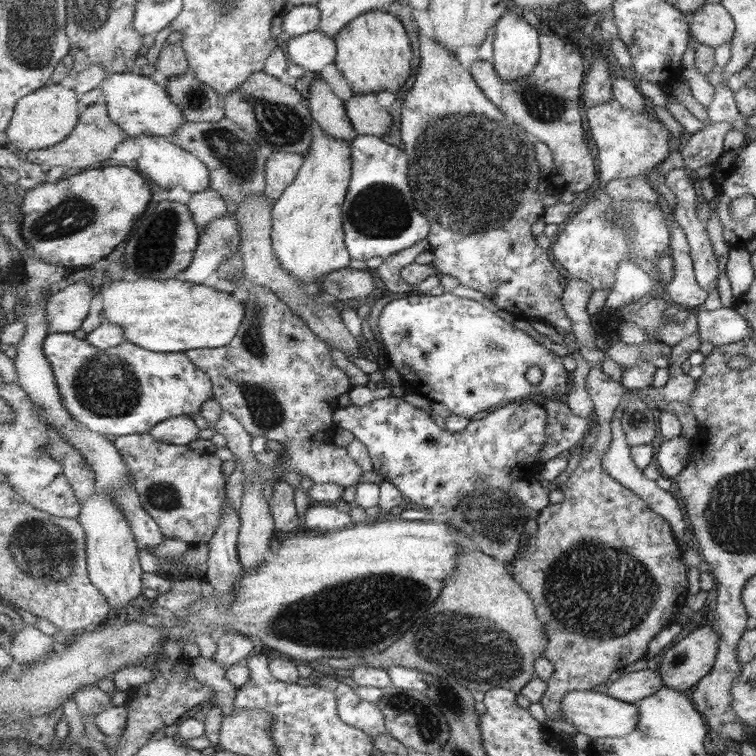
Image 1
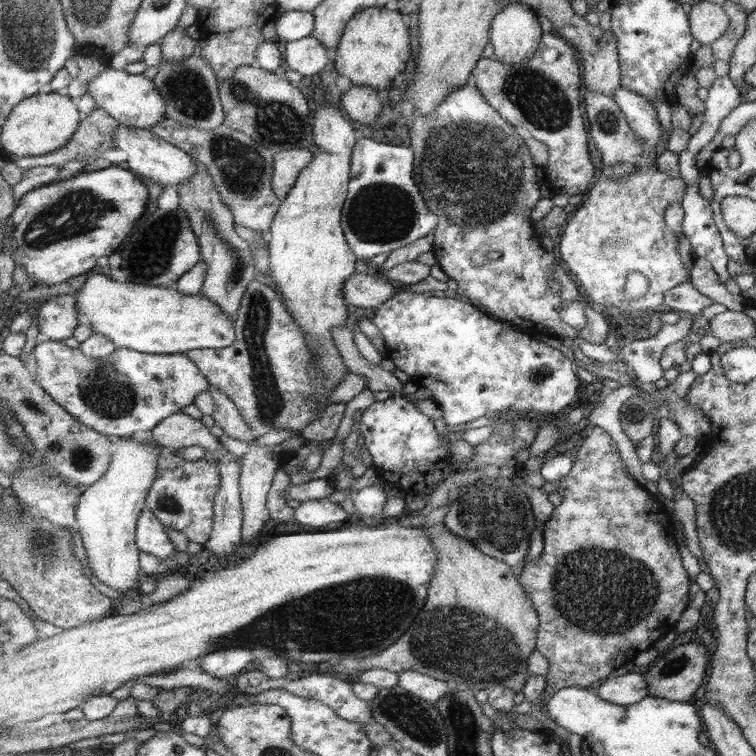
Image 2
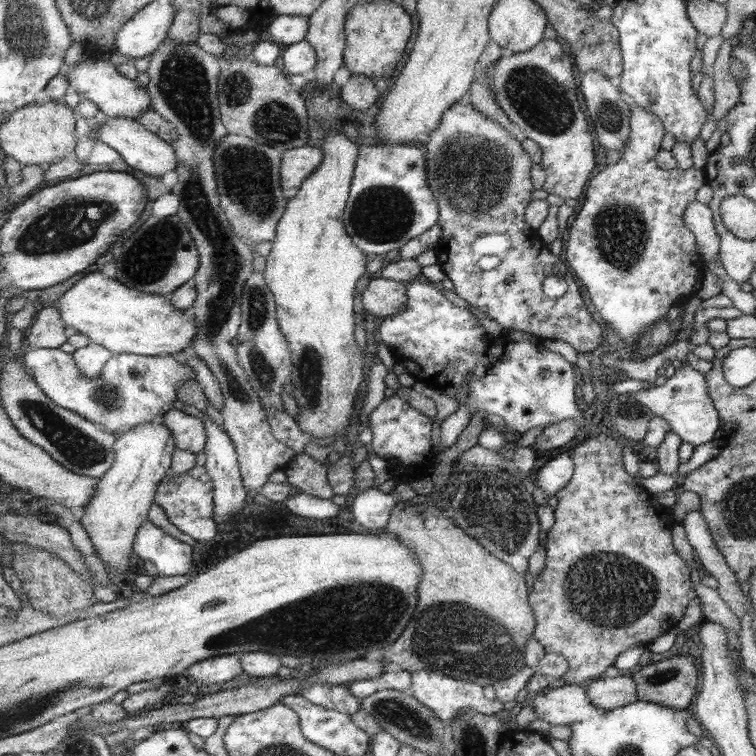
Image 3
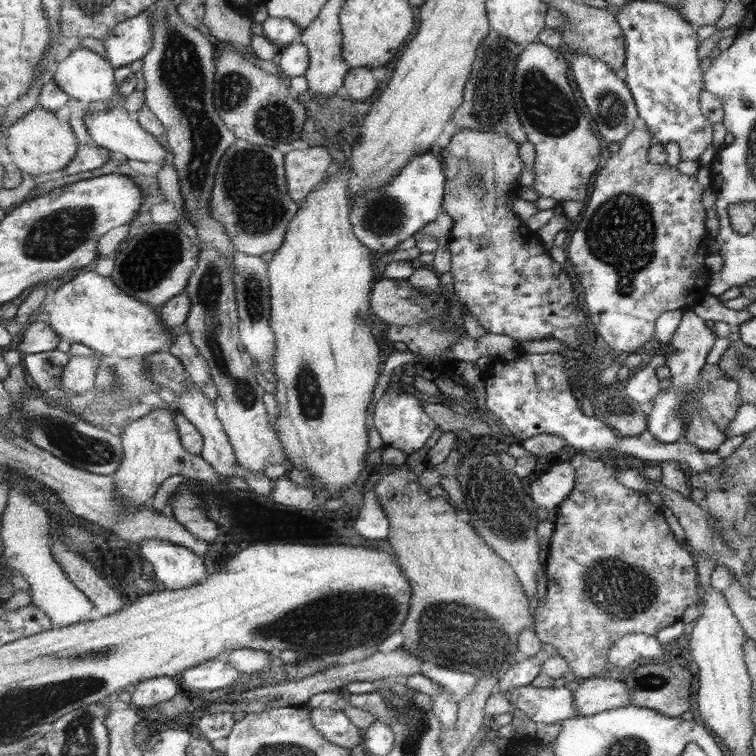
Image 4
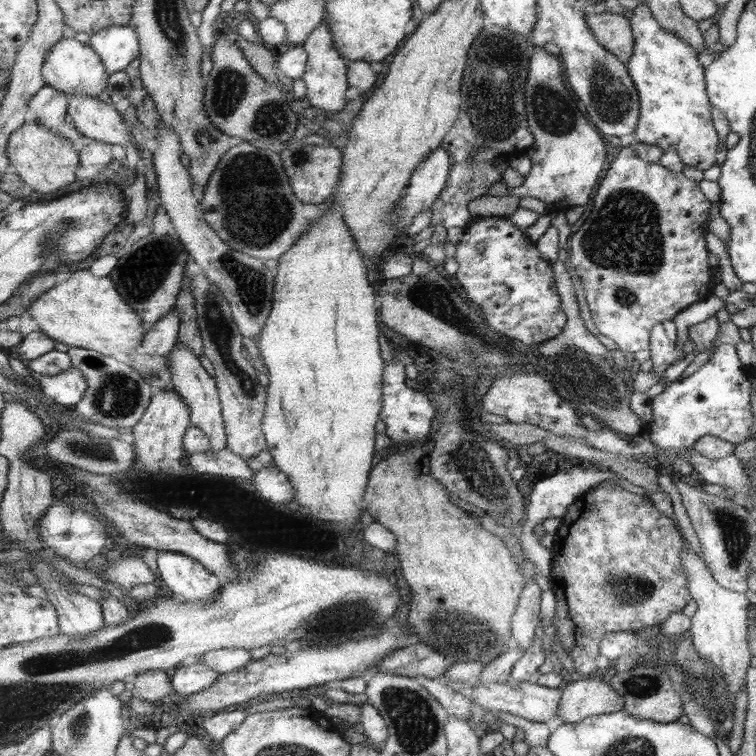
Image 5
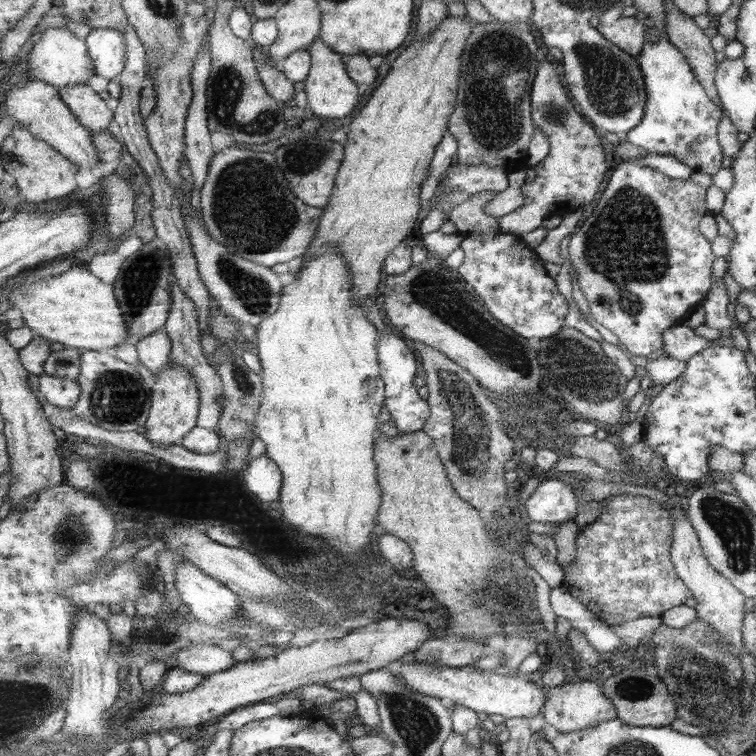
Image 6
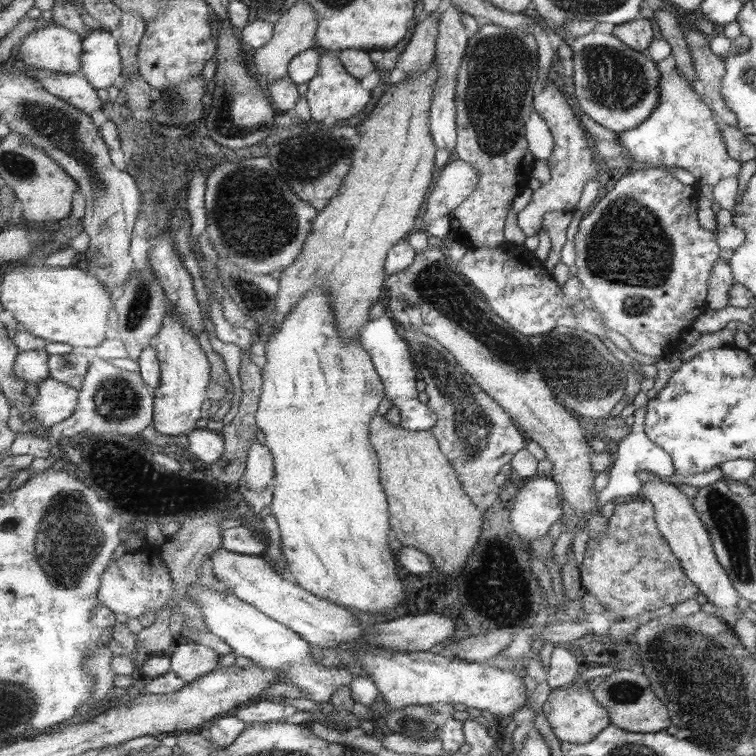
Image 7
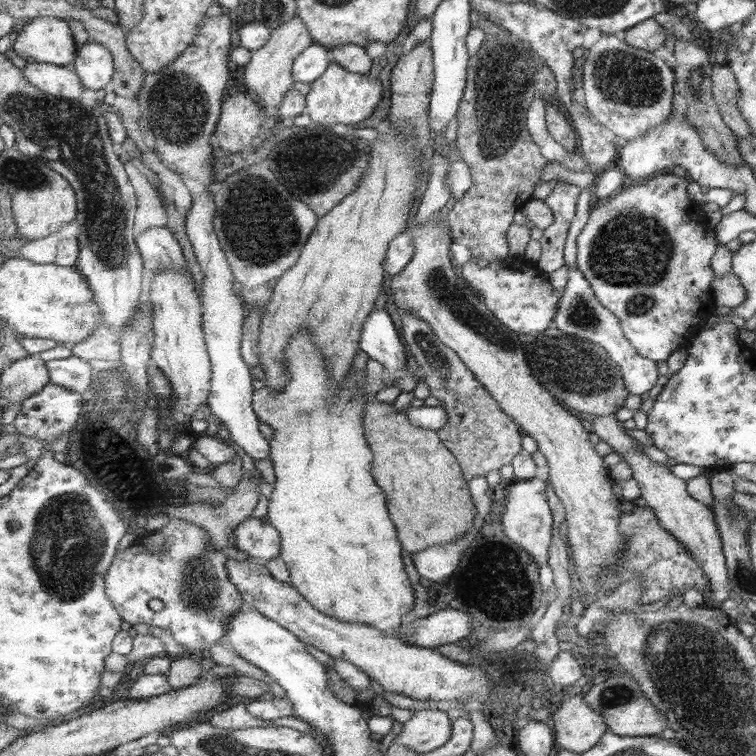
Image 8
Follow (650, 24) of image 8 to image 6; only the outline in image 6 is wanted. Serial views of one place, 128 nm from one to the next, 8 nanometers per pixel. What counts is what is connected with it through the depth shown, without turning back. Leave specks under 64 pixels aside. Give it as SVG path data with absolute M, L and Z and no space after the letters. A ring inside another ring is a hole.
M621 16L609 25L597 24L597 28L605 38L635 57L641 54L643 44L647 42L647 27L634 16Z

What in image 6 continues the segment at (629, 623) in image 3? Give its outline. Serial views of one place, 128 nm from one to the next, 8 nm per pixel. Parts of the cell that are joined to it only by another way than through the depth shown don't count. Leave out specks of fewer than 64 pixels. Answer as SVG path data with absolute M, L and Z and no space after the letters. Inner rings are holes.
M620 494L602 507L600 515L577 531L575 538L575 559L565 567L565 587L579 598L601 621L616 625L637 620L645 616L662 616L671 608L687 604L693 591L678 576L678 569L672 561L673 520L671 512L659 501L647 496Z

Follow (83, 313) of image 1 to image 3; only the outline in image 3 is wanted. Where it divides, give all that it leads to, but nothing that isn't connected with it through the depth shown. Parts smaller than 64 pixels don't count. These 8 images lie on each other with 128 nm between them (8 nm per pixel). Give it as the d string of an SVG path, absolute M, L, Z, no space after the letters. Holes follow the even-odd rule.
M53 305L38 312L36 320L26 330L28 348L61 348L71 332L64 326L60 311Z

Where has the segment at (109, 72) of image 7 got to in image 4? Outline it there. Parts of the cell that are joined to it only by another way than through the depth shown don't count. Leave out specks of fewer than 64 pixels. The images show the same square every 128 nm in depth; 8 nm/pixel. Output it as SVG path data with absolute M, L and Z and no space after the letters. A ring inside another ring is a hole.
M149 12L120 22L103 42L106 58L115 68L145 58L153 47L153 20Z

